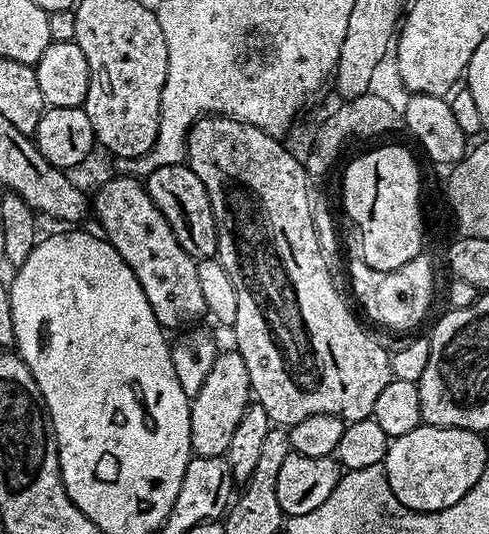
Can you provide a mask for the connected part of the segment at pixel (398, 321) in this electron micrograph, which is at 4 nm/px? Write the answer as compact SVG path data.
M426 255L414 257L404 267L391 273L376 271L361 259L348 269L352 297L366 308L366 313L386 329L414 329L426 317L434 301L434 265Z

